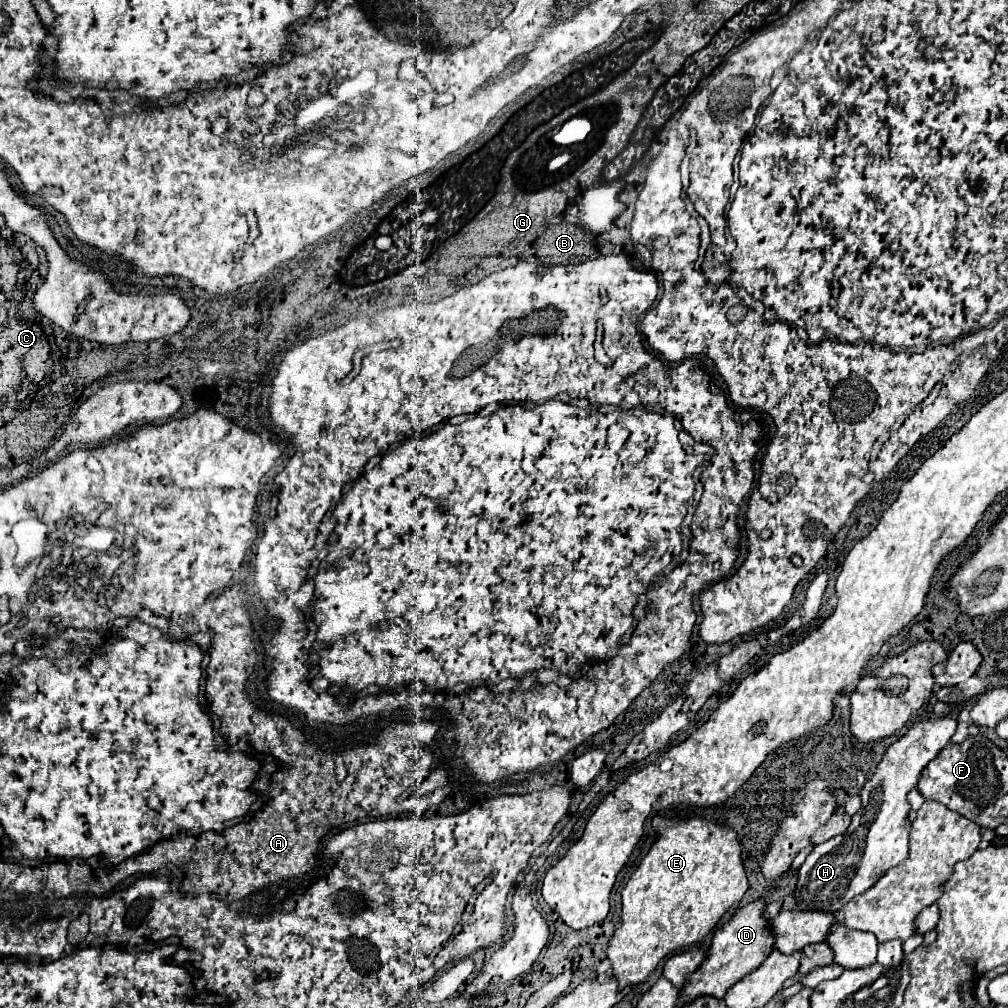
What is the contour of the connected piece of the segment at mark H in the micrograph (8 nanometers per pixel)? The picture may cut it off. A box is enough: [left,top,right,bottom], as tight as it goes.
[795,702,965,914]

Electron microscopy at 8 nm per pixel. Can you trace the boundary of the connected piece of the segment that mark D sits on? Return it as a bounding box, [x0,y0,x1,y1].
[681,898,775,1002]

